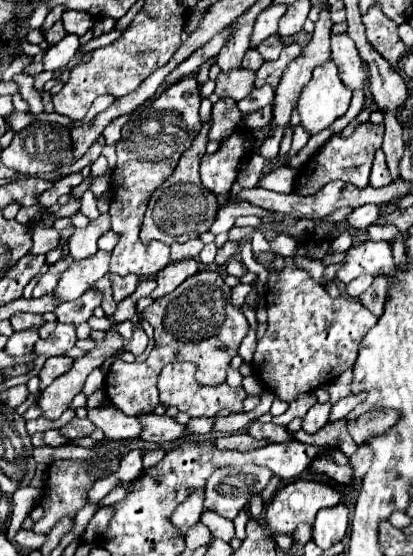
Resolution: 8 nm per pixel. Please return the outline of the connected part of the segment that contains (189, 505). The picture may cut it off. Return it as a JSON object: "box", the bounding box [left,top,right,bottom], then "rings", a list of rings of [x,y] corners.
{"box":[172,489,204,533],"rings":[[[204,489],[192,491],[192,495],[180,507],[176,507],[172,515],[172,523],[176,523],[176,527],[180,527],[180,531],[186,533],[200,519],[202,501],[204,501]]]}

